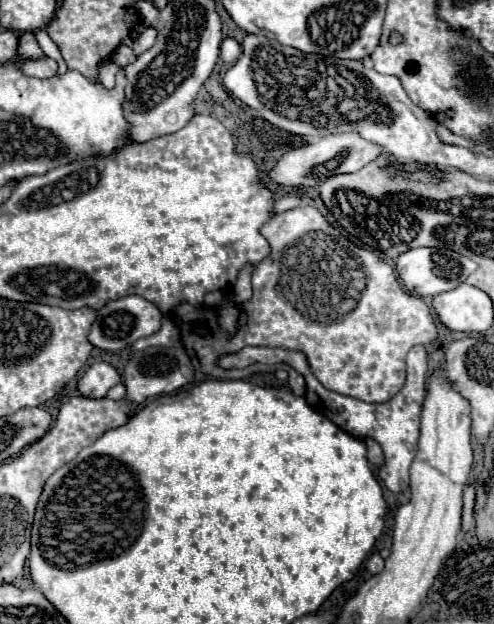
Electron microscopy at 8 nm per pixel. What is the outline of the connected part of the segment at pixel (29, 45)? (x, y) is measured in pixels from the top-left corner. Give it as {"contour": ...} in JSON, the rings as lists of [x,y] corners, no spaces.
{"contour":[[[21,34],[21,40],[19,40],[19,50],[17,50],[23,58],[41,58],[43,52],[35,40],[33,34]]]}

